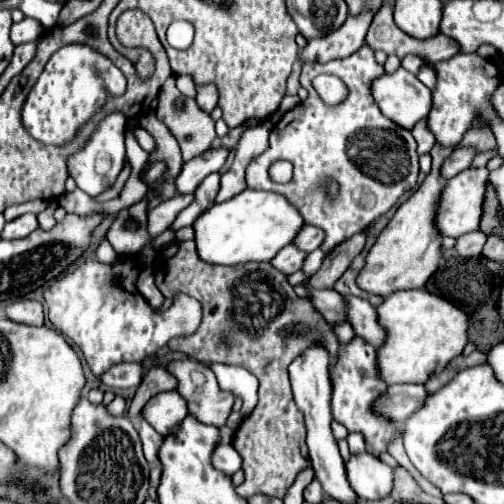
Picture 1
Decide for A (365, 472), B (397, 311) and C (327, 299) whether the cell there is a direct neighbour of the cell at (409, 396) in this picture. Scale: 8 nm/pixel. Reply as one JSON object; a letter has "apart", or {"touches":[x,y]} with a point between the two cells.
{"A":"apart","B":{"touches":[407,383]},"C":"apart"}

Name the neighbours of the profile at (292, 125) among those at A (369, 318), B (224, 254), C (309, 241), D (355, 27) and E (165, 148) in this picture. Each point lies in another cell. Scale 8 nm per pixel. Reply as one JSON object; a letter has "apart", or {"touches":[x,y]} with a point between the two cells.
{"A":"apart","B":{"touches":[283,197]},"C":{"touches":[319,229]},"D":{"touches":[335,58]},"E":"apart"}

